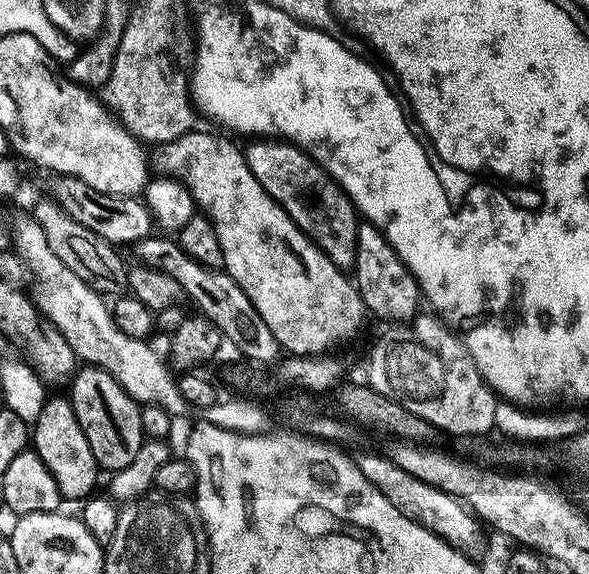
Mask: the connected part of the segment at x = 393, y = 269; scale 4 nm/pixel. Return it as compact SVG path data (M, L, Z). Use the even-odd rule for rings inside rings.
M364 220L358 228L358 248L354 267L356 291L364 302L364 309L376 318L385 318L388 324L404 324L417 317L416 310L422 306L422 295L416 278L406 268L377 226ZM356 273L356 274L355 274Z

